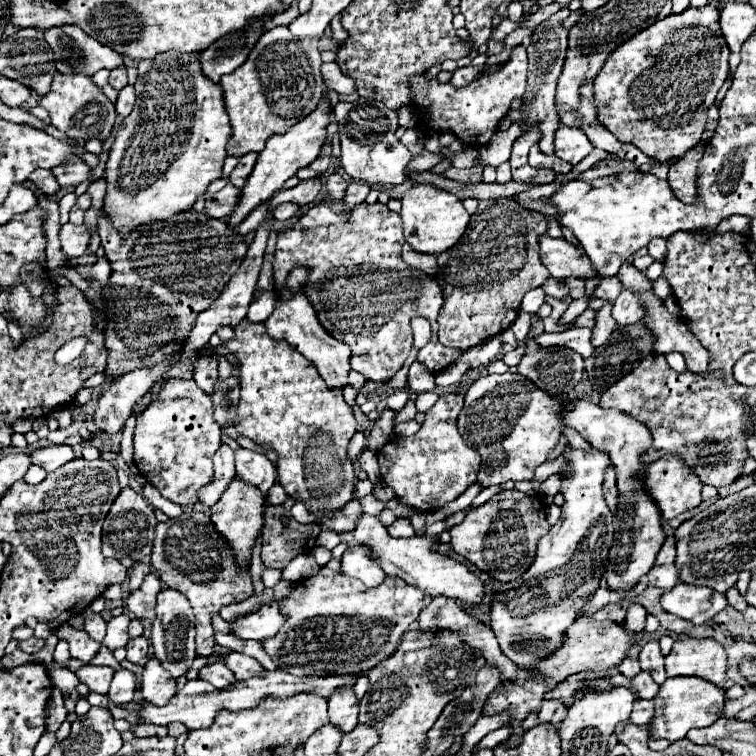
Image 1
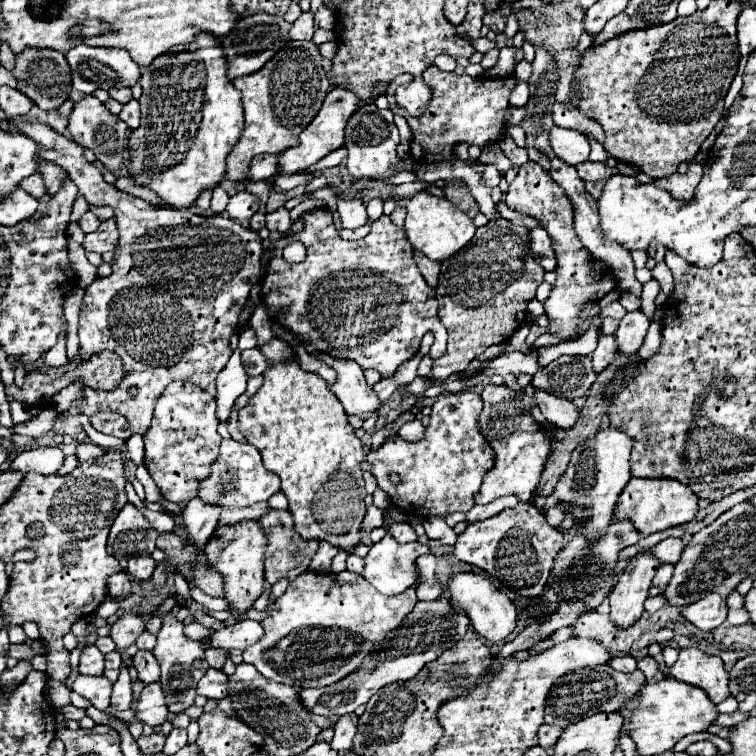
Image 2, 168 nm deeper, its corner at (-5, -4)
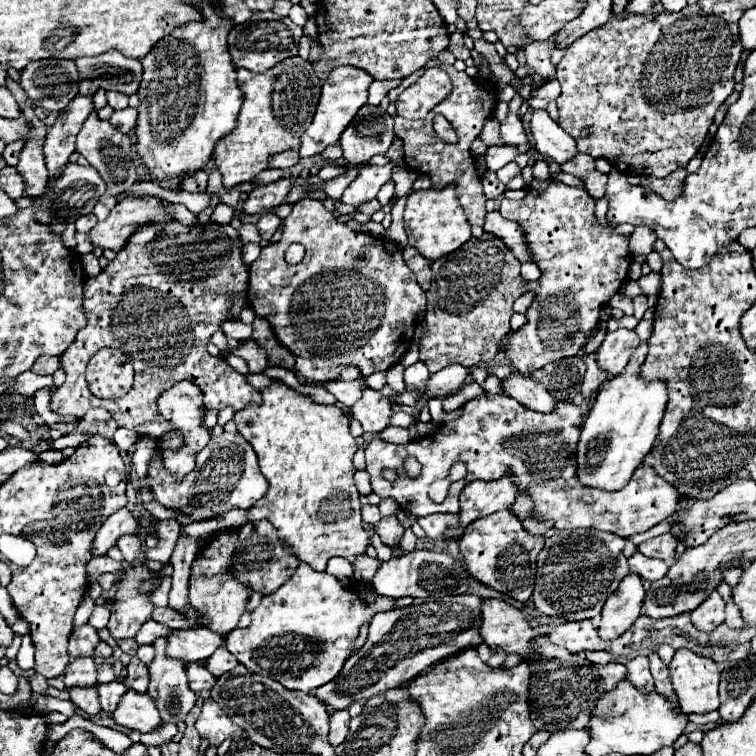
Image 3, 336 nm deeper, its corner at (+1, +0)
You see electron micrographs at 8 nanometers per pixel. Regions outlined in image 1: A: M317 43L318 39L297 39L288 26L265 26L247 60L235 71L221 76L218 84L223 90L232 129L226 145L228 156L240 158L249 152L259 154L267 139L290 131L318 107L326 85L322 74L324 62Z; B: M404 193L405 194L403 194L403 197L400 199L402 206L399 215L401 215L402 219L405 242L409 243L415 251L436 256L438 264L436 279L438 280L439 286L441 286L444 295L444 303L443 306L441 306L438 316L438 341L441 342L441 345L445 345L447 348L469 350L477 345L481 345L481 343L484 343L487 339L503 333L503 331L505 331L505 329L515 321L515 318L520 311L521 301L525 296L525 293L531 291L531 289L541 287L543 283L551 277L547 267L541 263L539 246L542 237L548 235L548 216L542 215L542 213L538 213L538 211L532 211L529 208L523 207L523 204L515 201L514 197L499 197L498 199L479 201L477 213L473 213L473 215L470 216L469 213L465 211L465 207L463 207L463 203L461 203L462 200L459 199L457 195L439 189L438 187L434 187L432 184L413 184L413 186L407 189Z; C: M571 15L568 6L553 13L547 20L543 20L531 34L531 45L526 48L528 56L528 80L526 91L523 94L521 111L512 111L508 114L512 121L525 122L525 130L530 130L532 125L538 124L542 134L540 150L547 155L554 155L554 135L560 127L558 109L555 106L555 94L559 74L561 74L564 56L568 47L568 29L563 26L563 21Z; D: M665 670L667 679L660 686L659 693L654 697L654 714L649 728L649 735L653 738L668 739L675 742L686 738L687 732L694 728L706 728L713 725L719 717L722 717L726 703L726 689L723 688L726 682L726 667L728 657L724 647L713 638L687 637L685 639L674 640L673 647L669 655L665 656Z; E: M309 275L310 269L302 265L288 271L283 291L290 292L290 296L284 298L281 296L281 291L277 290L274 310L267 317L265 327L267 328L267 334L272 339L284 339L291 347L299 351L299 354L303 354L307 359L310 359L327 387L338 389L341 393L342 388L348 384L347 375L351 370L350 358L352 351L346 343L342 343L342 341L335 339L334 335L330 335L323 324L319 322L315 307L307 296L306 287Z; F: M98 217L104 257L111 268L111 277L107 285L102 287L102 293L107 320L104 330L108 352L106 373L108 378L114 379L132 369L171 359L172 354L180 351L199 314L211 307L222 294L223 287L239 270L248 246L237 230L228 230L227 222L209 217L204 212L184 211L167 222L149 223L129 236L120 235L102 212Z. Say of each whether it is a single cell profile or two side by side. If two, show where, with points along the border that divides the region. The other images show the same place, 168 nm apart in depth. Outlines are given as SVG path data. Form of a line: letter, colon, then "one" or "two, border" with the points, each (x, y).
A: one
B: two, border (470, 216), (464, 232), (458, 240), (436, 256)
C: one
D: two, border (667, 678), (669, 676), (694, 675), (709, 680), (722, 688)
E: one
F: one

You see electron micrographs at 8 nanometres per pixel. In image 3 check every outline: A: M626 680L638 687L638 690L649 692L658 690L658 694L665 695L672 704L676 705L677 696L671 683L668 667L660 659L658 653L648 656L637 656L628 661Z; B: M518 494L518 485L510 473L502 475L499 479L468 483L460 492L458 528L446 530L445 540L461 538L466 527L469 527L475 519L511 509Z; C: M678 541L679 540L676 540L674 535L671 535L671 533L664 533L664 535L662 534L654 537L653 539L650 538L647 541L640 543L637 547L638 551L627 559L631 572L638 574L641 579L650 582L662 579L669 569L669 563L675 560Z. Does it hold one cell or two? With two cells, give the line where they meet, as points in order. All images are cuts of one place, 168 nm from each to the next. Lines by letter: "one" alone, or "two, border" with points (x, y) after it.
A: two, border (647, 656), (648, 668), (655, 689)
B: one
C: two, border (638, 551), (647, 556), (662, 558), (668, 563)

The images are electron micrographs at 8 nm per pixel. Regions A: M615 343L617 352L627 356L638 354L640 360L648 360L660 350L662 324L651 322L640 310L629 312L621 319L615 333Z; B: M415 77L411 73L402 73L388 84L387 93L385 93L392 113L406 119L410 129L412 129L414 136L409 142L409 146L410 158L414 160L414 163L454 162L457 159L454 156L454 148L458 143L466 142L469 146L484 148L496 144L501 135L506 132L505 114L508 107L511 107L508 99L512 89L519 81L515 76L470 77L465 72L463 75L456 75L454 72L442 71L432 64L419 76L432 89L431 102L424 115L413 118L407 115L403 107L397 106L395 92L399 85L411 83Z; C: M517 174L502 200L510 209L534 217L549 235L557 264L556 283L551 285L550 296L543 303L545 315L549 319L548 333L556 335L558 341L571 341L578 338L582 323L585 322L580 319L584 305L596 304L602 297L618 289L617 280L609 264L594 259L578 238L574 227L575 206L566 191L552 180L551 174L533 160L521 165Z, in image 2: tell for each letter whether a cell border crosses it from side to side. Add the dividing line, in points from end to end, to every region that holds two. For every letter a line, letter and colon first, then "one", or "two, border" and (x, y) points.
A: two, border (651, 322), (644, 338), (637, 353)
B: one
C: one

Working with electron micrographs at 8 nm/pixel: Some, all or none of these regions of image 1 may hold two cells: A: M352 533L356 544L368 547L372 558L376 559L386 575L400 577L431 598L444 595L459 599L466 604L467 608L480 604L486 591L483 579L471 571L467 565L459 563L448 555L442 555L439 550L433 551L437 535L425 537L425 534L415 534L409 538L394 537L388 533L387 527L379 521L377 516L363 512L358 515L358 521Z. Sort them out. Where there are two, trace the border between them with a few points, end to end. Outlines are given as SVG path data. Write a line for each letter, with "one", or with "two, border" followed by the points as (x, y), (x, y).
A: one

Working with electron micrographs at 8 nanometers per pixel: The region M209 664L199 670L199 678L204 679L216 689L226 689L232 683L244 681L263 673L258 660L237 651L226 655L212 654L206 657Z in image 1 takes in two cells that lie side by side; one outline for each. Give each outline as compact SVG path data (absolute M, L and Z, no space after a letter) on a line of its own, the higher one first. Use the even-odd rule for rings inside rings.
M229 651L226 655L212 654L206 657L209 663L220 662L225 664L232 674L237 678L237 682L244 681L263 673L263 666L258 660L237 651Z
M220 662L209 663L200 669L198 673L198 679L204 679L216 689L226 689L232 683L237 682L237 678L232 674L232 671Z

